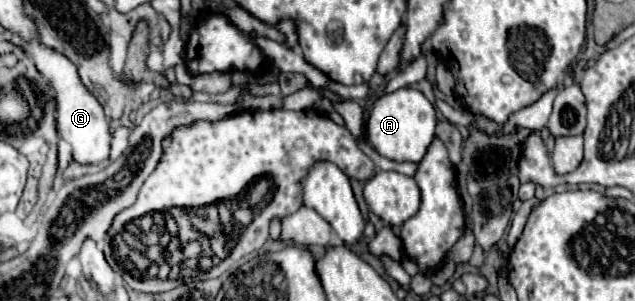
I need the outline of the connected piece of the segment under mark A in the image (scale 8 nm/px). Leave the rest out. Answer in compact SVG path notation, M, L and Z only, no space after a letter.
M401 88L375 100L367 122L367 138L371 146L385 158L395 162L419 162L435 138L437 112L435 106L413 88Z

